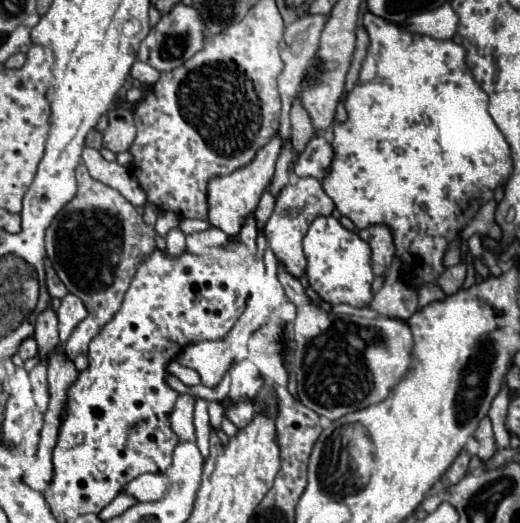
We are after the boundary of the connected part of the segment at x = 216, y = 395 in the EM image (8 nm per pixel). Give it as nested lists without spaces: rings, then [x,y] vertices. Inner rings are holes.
[[[227,372],[220,384],[215,388],[208,388],[204,386],[201,382],[200,384],[193,385],[196,386],[196,394],[194,397],[201,398],[207,401],[222,401],[230,390],[231,378]]]

